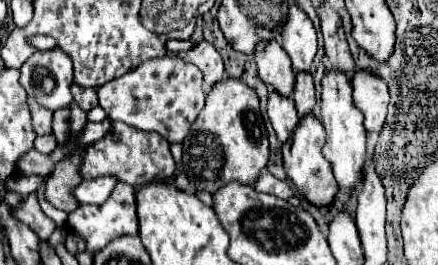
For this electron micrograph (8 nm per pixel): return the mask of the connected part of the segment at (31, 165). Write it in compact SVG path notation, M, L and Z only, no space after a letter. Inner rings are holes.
M72 145L70 147L56 147L56 151L46 157L42 153L38 153L36 149L30 149L26 151L20 159L18 159L18 173L20 175L50 175L50 171L54 169L54 165L58 163L58 159L64 159L68 153L70 153Z

